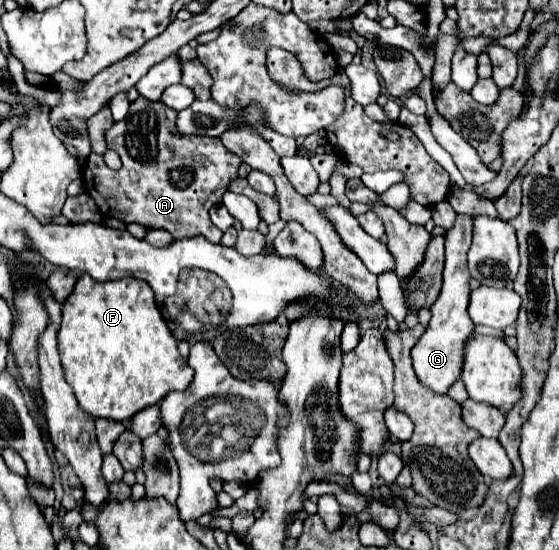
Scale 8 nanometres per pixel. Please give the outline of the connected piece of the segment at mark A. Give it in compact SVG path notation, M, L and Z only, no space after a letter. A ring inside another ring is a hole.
M138 97L132 105L128 115L114 123L106 131L106 145L108 149L116 151L122 159L122 167L118 171L112 171L104 163L104 155L92 153L86 159L86 167L82 169L82 181L86 193L96 201L98 209L106 217L116 217L124 223L140 223L144 227L164 227L172 233L174 239L184 239L192 235L204 235L212 243L220 243L222 231L216 229L208 217L208 211L212 205L220 203L228 183L236 179L240 159L238 155L230 153L218 137L184 137L176 133L176 111L164 107L162 101L148 101L144 97Z

